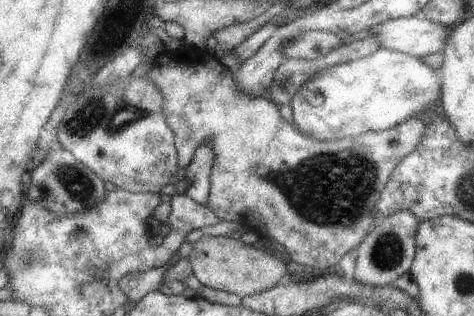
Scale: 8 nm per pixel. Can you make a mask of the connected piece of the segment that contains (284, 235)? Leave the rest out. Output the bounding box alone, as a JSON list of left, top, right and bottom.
[142,42,425,273]

